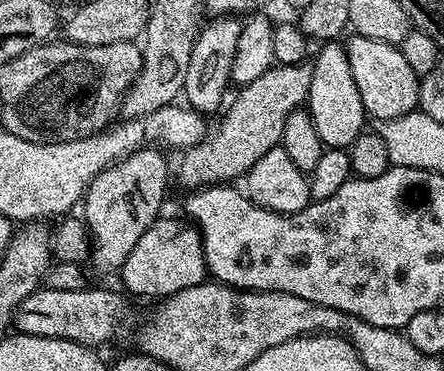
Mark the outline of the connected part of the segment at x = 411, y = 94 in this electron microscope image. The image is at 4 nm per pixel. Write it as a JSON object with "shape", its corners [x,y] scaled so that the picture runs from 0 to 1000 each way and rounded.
{"shape":[[[793,94],[782,102],[779,129],[797,191],[797,224],[806,235],[806,256],[815,256],[820,299],[831,318],[847,315],[849,329],[896,321],[944,286],[946,210],[932,181],[914,170],[899,127],[851,116],[851,105]]]}

